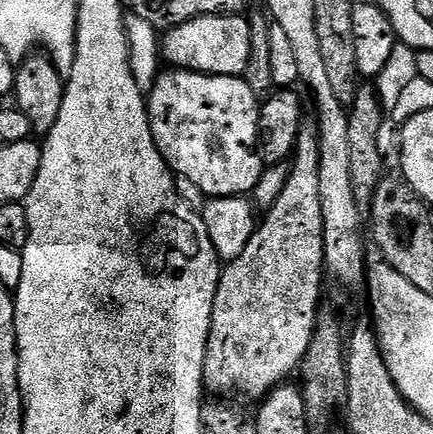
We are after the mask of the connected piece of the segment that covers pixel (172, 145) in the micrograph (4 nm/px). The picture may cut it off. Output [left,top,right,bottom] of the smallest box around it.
[147,69,263,199]

